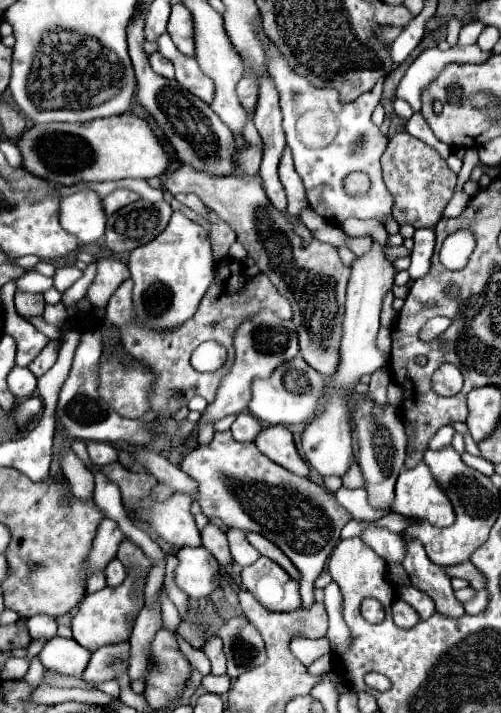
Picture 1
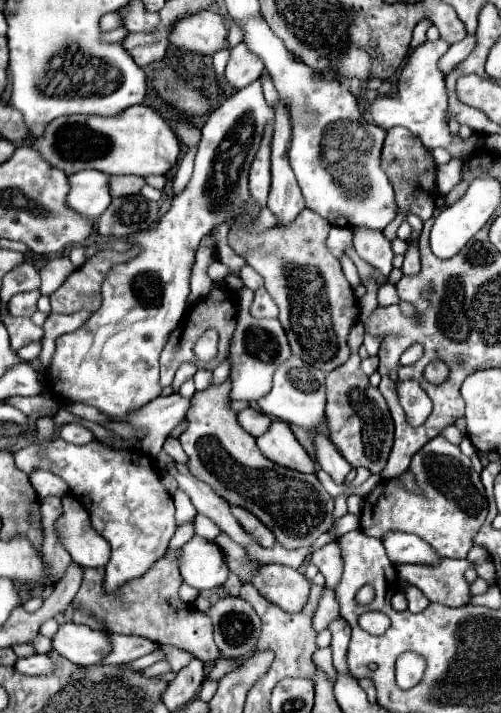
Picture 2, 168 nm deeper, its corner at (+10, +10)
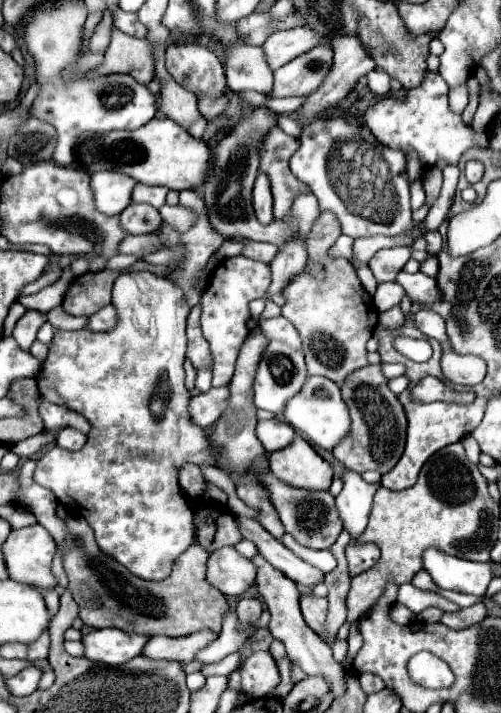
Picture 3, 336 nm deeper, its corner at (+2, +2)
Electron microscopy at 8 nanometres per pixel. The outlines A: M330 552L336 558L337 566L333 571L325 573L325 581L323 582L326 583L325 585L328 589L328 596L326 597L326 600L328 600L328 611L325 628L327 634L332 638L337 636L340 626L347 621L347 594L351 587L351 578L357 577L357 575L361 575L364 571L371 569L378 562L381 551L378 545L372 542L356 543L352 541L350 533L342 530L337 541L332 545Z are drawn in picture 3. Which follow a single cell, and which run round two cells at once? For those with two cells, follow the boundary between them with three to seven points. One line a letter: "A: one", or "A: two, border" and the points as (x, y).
A: two, border (352, 541), (343, 548), (350, 578)

